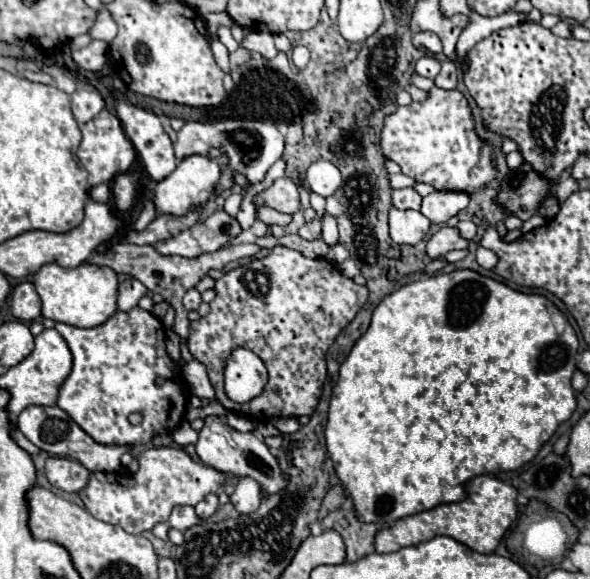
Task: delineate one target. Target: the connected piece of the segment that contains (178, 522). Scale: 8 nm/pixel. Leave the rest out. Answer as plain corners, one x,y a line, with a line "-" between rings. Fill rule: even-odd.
177,505
171,511
171,517
169,517
169,525
179,529
179,531
185,531
185,529
193,527
197,521
199,521
199,517
195,515
195,509
189,507
189,505

